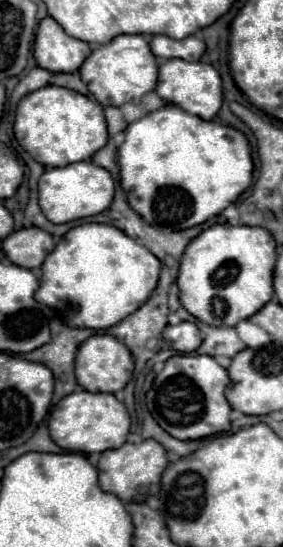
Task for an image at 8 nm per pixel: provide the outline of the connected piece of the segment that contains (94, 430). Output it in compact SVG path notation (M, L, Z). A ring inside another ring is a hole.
M79 391L63 397L57 407L51 411L49 419L49 433L51 439L67 451L77 453L101 453L107 449L117 449L125 443L129 433L129 413L121 401L115 399L111 393L89 393Z

